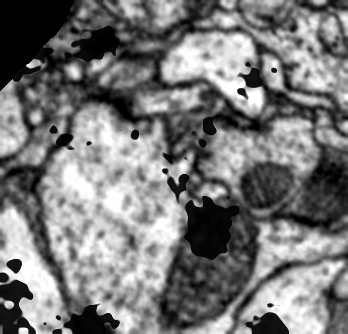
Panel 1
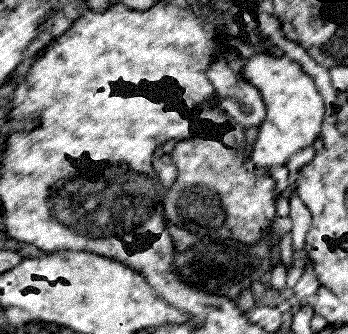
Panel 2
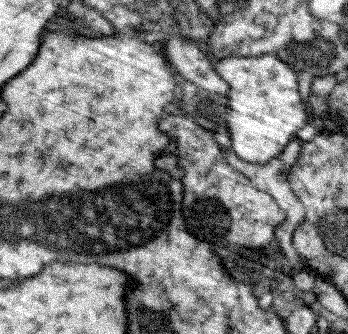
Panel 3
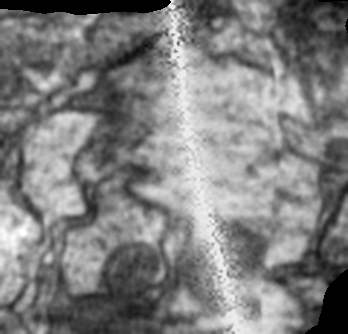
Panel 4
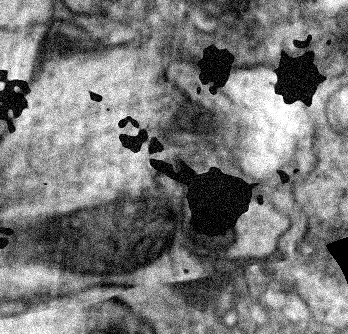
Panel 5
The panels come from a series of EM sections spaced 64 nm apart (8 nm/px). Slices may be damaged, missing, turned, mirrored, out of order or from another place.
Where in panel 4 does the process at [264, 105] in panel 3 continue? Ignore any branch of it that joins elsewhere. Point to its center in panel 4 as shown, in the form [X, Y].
[49, 146]

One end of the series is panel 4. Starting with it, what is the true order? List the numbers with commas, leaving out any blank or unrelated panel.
4, 2, 1, 5, 3

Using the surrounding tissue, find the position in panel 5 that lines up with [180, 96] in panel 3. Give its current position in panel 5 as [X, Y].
[176, 111]

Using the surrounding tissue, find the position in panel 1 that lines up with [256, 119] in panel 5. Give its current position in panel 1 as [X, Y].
[208, 81]

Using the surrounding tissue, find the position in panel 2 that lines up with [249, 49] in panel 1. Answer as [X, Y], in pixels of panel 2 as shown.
[308, 123]

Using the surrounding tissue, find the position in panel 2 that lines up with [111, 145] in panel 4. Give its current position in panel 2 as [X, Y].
[238, 88]

